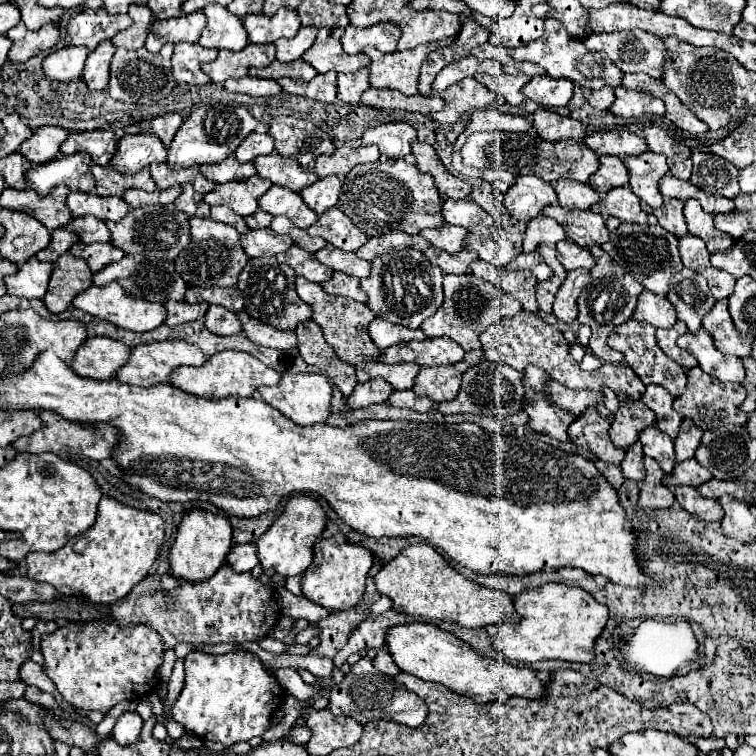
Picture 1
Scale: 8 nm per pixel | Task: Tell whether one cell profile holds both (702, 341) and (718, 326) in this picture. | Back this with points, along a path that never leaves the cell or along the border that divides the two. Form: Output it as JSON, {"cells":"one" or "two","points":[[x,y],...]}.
{"cells":"two","points":[[702,328],[712,334],[717,348],[722,353],[742,358]]}

